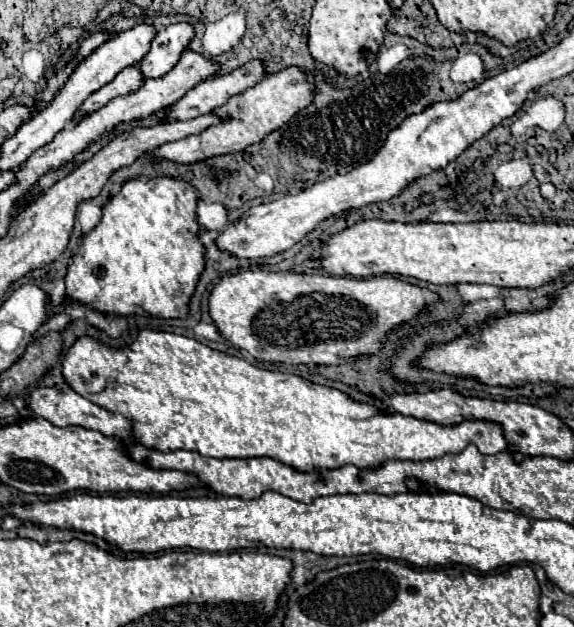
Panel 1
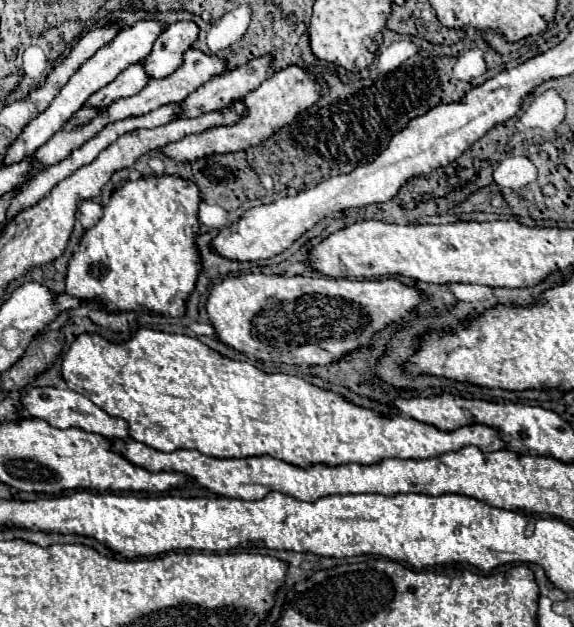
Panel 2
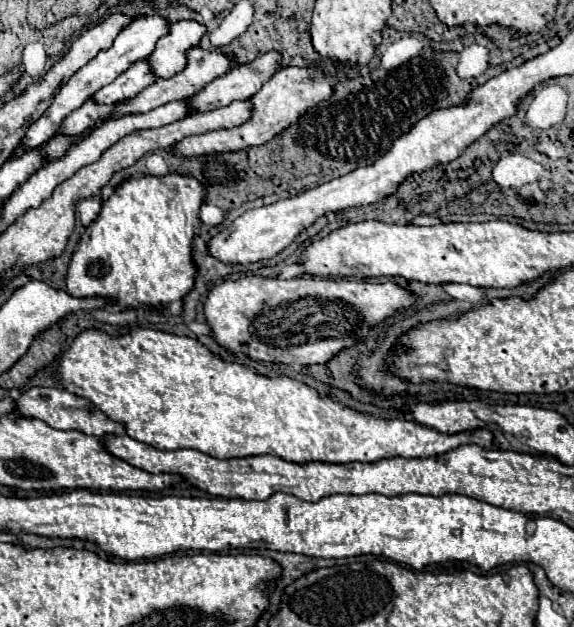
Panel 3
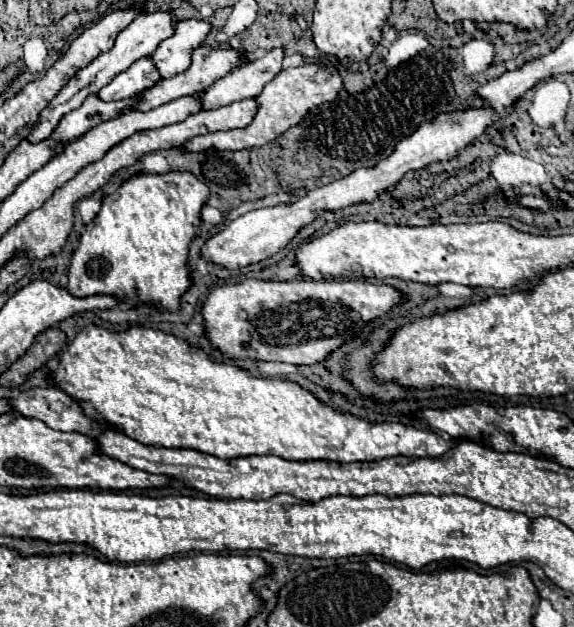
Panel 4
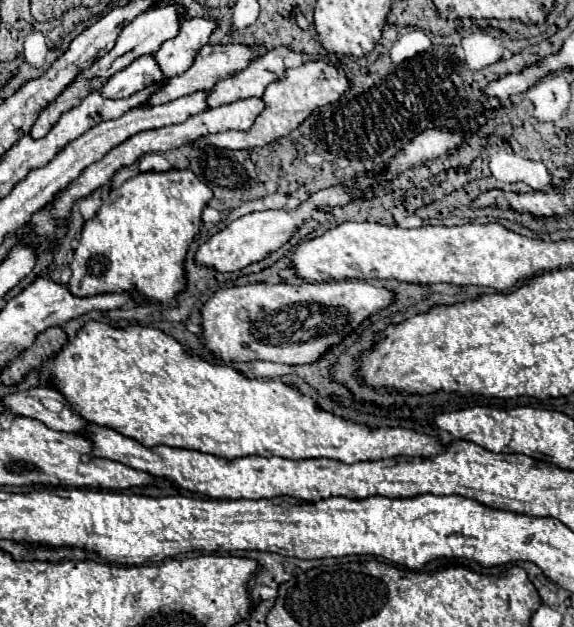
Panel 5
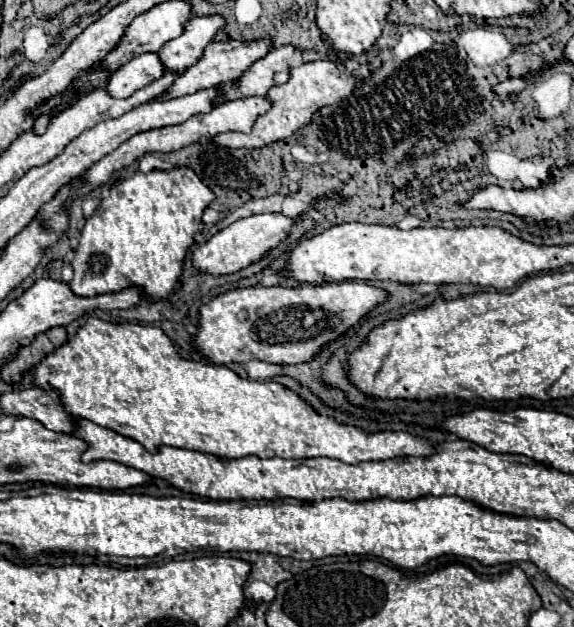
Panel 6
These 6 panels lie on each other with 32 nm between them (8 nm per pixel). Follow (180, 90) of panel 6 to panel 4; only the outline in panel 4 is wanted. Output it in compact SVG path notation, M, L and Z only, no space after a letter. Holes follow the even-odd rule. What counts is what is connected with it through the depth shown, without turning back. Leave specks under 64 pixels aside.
M200 46L192 52L192 64L186 72L176 74L174 78L168 80L158 80L150 90L144 92L144 98L140 102L136 102L132 108L138 110L152 110L160 104L172 102L176 98L182 96L192 96L198 92L204 92L206 88L210 88L210 84L214 84L214 80L220 80L222 76L226 76L228 72L232 72L234 68L242 68L242 64L246 64L246 52L242 48L210 48L210 46Z

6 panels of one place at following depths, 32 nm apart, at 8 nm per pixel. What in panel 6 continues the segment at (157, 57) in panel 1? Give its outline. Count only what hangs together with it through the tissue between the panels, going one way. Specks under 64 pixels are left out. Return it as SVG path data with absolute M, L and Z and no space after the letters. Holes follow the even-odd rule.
M214 14L214 16L194 16L188 24L182 36L166 42L162 50L158 52L164 64L164 70L174 70L182 72L202 56L206 50L206 44L214 40L216 34L220 34L226 26L224 16Z

